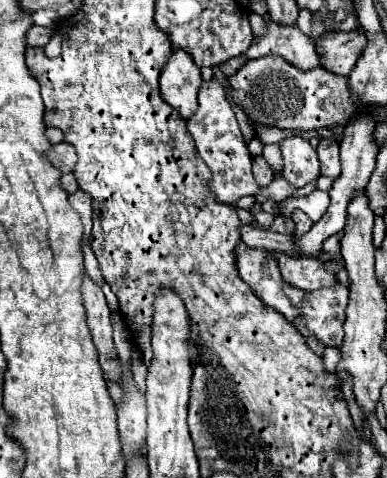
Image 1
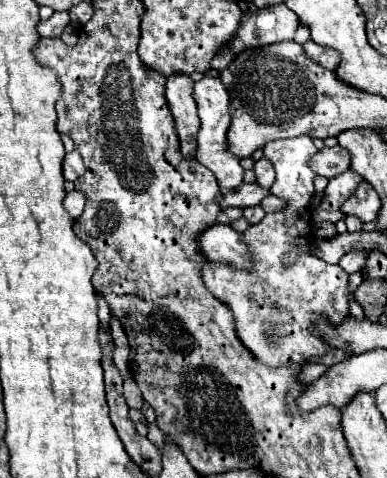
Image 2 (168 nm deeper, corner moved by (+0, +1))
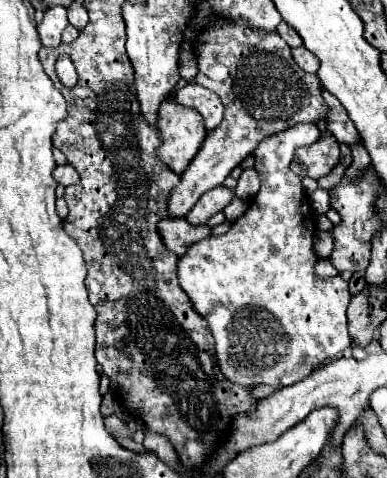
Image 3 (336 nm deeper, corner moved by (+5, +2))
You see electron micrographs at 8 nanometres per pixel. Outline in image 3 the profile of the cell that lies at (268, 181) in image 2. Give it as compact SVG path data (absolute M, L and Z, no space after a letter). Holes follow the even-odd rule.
M245 169L243 175L239 177L239 183L235 187L235 193L243 201L251 201L257 195L259 187L261 187L261 179L257 175L257 169Z

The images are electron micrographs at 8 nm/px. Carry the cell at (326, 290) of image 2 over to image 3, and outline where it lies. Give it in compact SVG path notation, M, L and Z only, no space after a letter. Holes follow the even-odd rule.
M297 125L293 129L281 131L273 137L267 137L259 143L259 147L253 151L255 157L255 169L261 175L261 189L255 197L255 203L249 205L247 213L243 217L239 217L233 227L219 237L209 237L205 241L193 243L189 247L189 253L185 253L179 259L179 285L185 289L185 293L191 297L197 313L201 313L207 321L209 321L209 329L215 337L217 343L217 361L221 365L221 371L225 373L225 377L229 377L229 381L237 381L241 385L293 385L301 379L305 379L313 369L317 369L317 365L325 363L327 359L337 359L341 357L341 353L351 347L351 337L347 331L347 305L349 305L349 285L345 279L317 279L315 275L315 263L317 263L317 255L313 251L313 235L315 235L315 213L311 209L309 197L301 185L301 177L297 173L291 171L291 161L293 161L293 153L295 149L303 147L303 145L311 145L321 137L319 129L315 125Z

